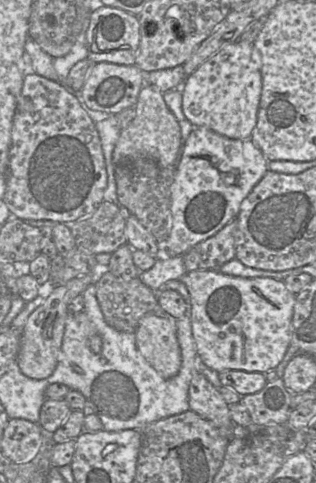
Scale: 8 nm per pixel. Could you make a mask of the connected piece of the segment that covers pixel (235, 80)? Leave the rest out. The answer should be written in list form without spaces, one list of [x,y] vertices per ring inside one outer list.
[[[238,39],[221,47],[186,77],[182,110],[195,127],[206,127],[231,139],[250,139],[257,122],[261,89],[258,51],[253,43]]]

